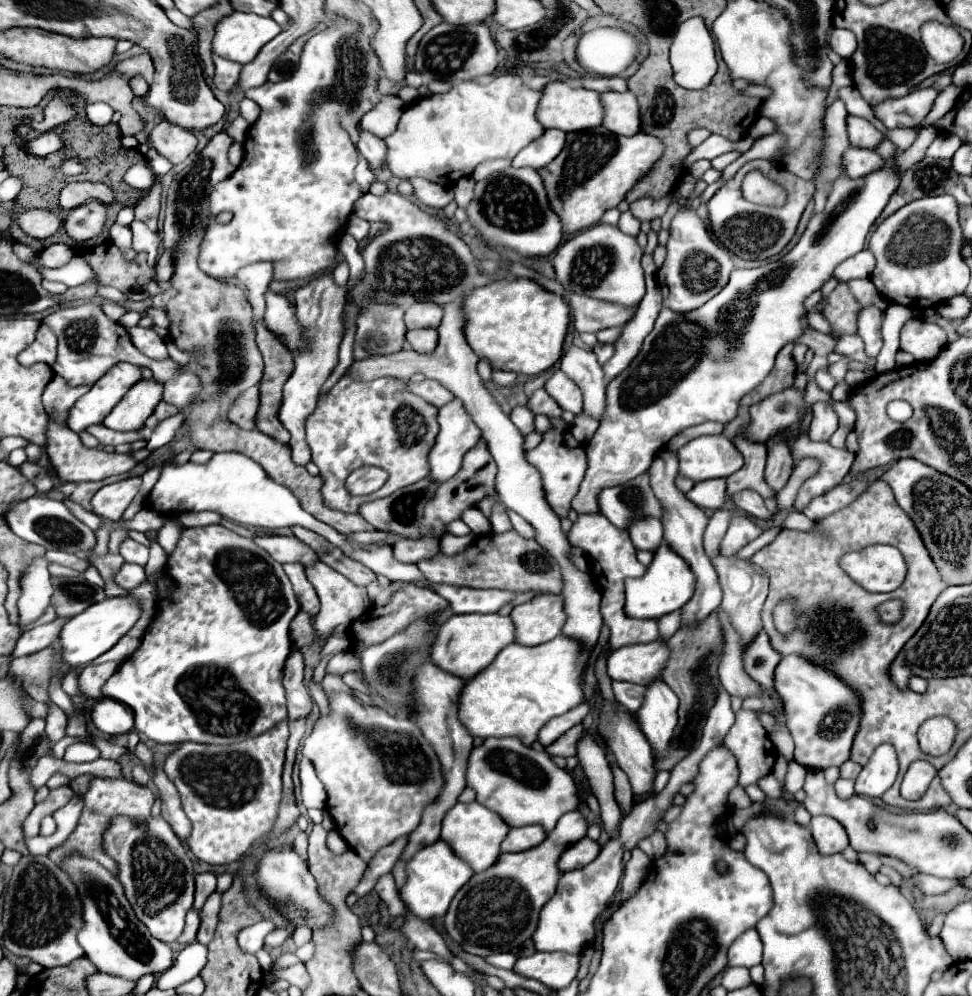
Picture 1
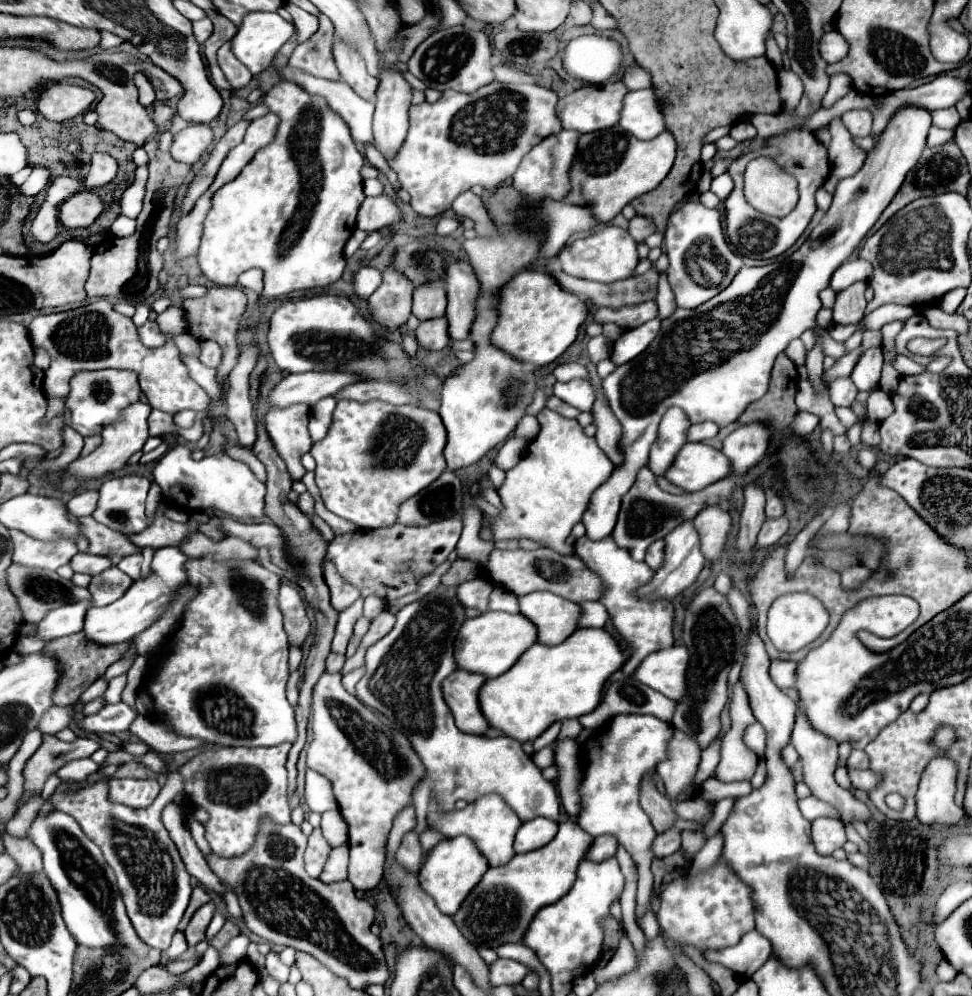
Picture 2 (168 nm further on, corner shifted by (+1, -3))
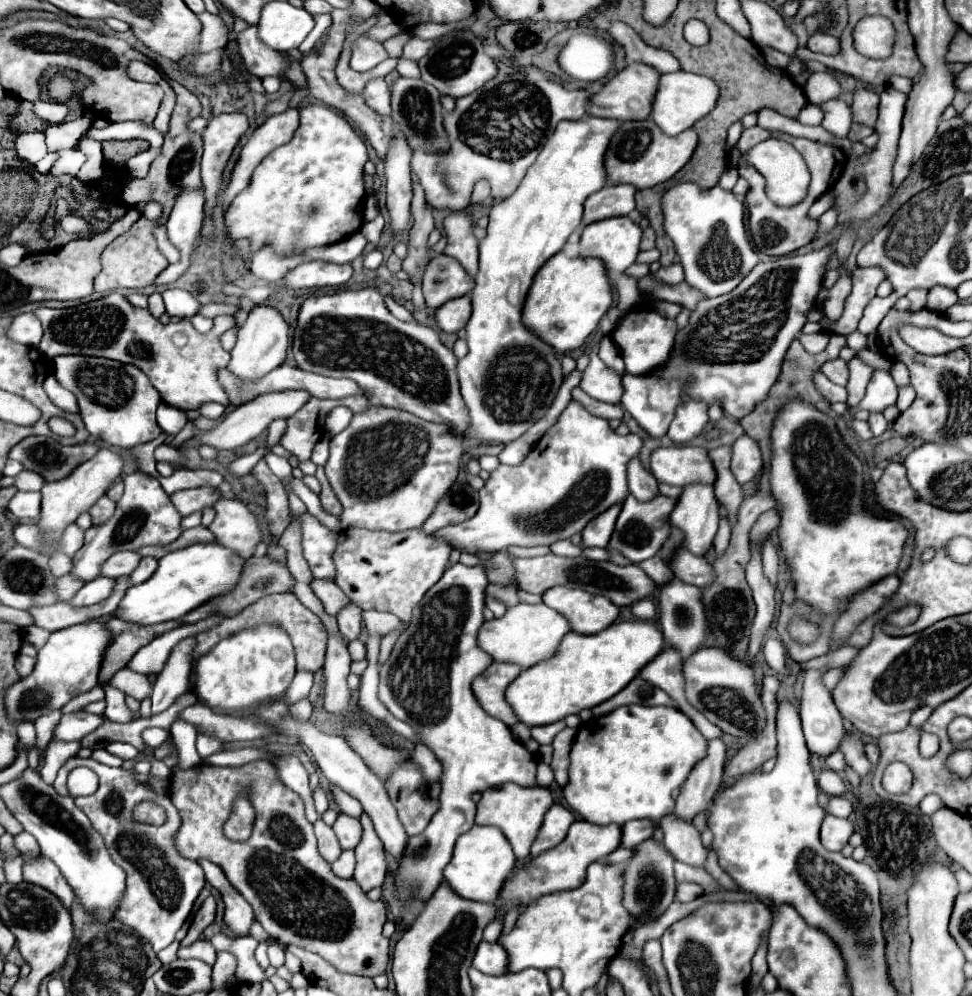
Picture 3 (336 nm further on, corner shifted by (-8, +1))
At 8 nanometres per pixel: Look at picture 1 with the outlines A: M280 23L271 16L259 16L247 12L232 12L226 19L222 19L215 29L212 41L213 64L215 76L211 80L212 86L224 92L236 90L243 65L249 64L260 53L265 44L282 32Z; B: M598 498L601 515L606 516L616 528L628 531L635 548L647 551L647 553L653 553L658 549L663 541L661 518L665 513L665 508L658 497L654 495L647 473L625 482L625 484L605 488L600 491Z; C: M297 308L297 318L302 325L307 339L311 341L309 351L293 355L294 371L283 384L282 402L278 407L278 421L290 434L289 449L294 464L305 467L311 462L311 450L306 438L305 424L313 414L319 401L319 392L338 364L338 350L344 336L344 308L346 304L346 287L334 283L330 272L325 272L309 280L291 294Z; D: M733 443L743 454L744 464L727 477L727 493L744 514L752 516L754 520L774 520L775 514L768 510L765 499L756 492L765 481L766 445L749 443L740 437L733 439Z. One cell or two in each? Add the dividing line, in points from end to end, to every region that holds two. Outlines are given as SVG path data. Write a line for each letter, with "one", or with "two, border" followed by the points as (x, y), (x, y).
A: two, border (213, 54), (216, 53), (237, 61), (242, 65)
B: two, border (660, 519), (649, 516), (637, 518), (626, 528), (627, 530)
C: one
D: two, border (755, 491), (743, 490), (737, 494), (730, 495)

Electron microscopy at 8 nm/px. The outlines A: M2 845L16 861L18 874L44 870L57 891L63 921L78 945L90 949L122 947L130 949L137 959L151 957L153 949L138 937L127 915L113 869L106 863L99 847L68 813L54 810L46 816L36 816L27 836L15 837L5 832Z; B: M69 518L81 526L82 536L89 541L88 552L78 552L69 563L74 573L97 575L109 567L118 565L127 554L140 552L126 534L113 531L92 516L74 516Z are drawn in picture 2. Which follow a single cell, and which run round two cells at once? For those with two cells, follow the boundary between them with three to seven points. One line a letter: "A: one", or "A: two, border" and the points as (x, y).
A: two, border (27, 835), (40, 851), (41, 864), (44, 869)
B: two, border (87, 552), (106, 556), (112, 565)

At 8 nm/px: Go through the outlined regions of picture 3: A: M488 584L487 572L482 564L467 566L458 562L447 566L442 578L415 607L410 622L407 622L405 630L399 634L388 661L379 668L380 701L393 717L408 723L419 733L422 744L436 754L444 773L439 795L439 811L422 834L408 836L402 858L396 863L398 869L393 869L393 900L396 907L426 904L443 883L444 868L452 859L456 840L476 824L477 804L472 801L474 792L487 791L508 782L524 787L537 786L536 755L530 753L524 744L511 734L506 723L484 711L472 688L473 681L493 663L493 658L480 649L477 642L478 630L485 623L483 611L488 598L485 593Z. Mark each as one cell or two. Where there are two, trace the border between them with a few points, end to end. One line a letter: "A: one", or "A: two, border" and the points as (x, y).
A: one

